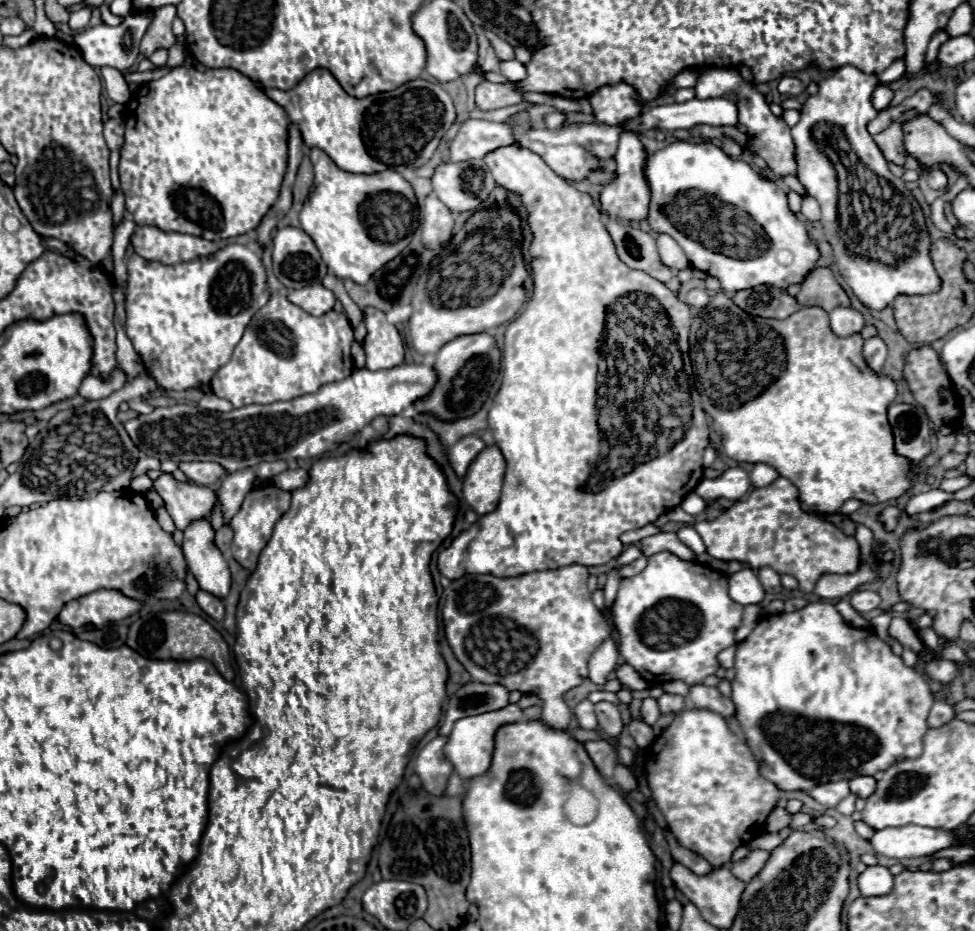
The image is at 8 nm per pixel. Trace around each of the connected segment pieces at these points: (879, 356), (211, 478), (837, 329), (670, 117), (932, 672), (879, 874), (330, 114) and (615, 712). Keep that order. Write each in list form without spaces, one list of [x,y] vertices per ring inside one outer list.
[[[870,337],[864,341],[864,359],[874,371],[882,371],[886,359],[886,343],[880,337]]]
[[[178,463],[180,471],[188,477],[188,481],[196,485],[212,485],[218,481],[224,473],[224,469],[218,463]]]
[[[836,307],[830,311],[830,327],[836,335],[846,337],[858,333],[864,327],[864,317],[852,307]]]
[[[714,97],[714,99],[692,99],[686,103],[672,103],[672,105],[660,105],[650,109],[646,115],[638,115],[636,119],[628,121],[624,129],[634,129],[634,131],[646,131],[646,129],[666,129],[666,131],[678,131],[678,129],[692,129],[696,125],[712,125],[712,127],[736,127],[740,125],[738,121],[738,103],[730,101],[726,97]]]
[[[932,661],[932,663],[922,663],[926,675],[934,681],[940,683],[952,683],[956,677],[956,665],[952,661]]]
[[[868,867],[858,877],[858,887],[864,897],[884,897],[890,895],[894,889],[894,877],[886,867]]]
[[[328,69],[310,71],[292,91],[266,89],[258,81],[254,81],[254,85],[258,89],[262,89],[272,101],[276,101],[288,113],[290,121],[298,125],[302,139],[308,147],[322,149],[324,153],[330,155],[330,159],[342,171],[350,171],[350,173],[376,173],[376,171],[384,171],[384,169],[394,169],[398,173],[404,173],[406,169],[416,169],[416,167],[424,165],[432,157],[440,139],[444,137],[448,127],[456,119],[452,99],[442,89],[442,85],[430,83],[424,79],[414,79],[394,91],[370,95],[364,99],[350,97]]]
[[[606,701],[596,703],[596,719],[598,719],[598,727],[612,739],[616,739],[624,729],[620,709],[614,703],[606,703]]]

